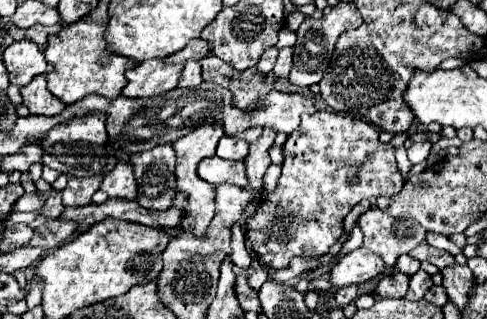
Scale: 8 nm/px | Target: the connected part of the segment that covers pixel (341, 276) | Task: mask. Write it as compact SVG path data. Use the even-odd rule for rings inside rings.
M356 248L354 252L342 256L340 262L332 268L330 284L334 288L362 284L376 276L382 276L384 272L386 272L386 266L382 258L378 258L378 254L366 248Z

